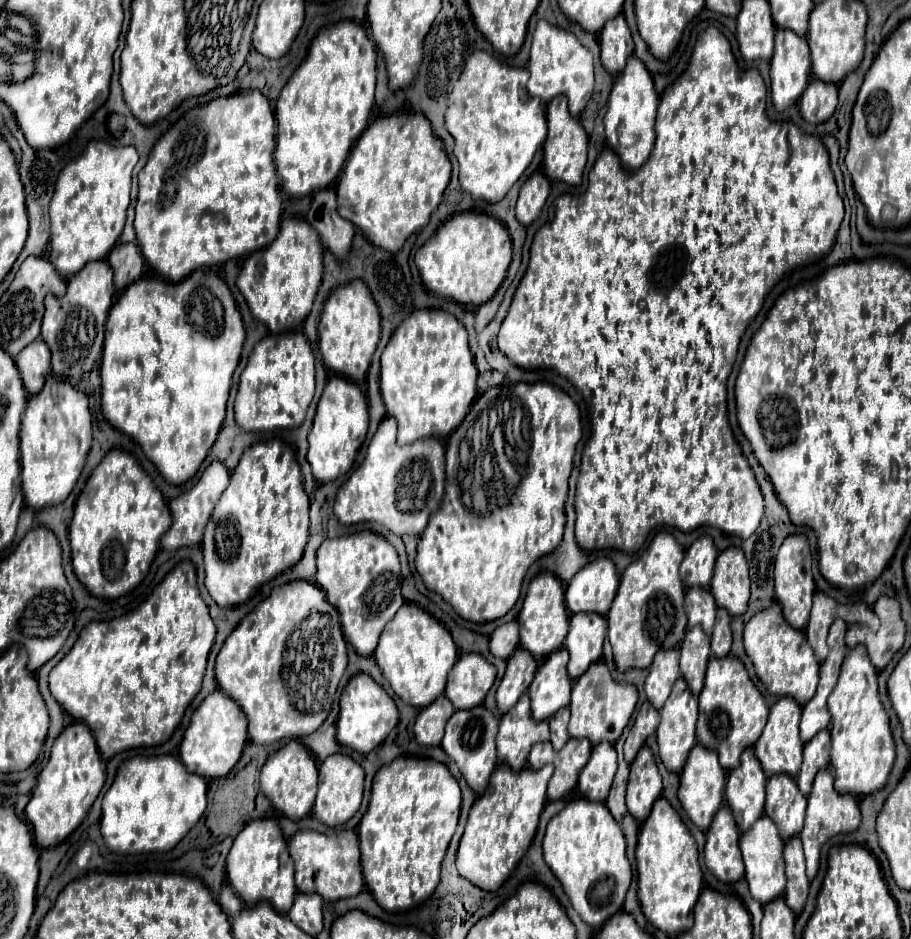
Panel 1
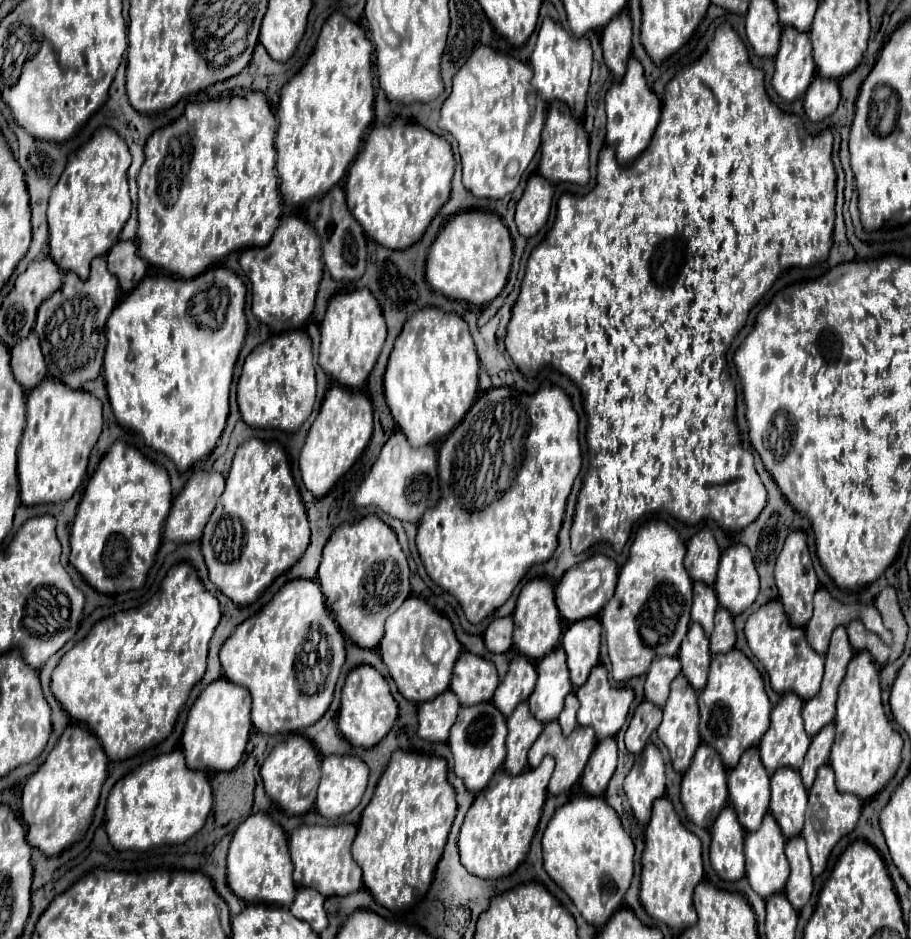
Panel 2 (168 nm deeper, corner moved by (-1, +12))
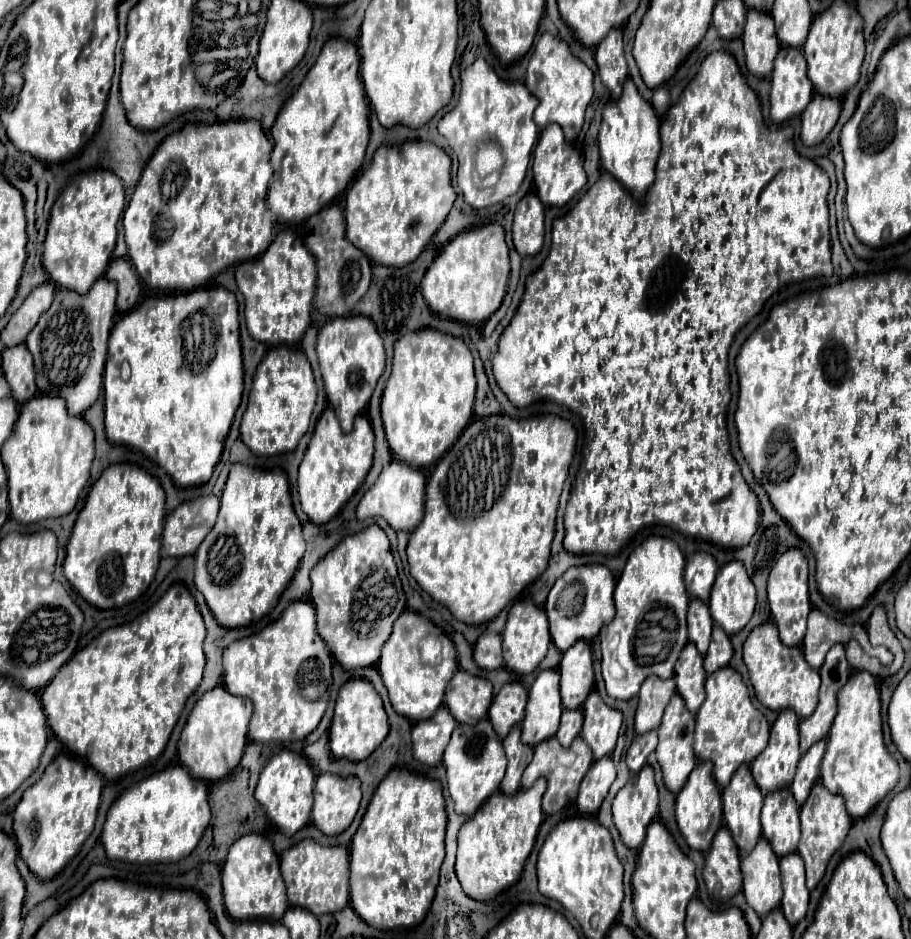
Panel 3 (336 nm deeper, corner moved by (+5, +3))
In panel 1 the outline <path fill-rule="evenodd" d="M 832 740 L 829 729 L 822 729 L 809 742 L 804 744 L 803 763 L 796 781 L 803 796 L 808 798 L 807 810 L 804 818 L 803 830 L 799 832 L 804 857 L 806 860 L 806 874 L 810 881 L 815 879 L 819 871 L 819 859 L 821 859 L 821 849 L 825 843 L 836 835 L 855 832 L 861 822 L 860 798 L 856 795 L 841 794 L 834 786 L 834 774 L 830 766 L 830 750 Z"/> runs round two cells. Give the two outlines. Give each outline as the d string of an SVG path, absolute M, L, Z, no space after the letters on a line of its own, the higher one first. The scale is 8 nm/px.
M822 729L815 737L804 744L802 767L800 767L799 774L796 775L796 781L799 790L803 792L803 796L808 797L813 780L819 770L830 766L831 746L832 740L829 729Z
M831 768L819 770L813 780L812 789L808 795L808 805L804 818L803 830L799 832L804 857L806 860L806 874L810 881L815 879L817 871L819 871L819 859L821 859L821 849L825 843L836 835L848 834L855 832L859 828L861 822L860 798L856 795L841 794L834 786L834 774Z

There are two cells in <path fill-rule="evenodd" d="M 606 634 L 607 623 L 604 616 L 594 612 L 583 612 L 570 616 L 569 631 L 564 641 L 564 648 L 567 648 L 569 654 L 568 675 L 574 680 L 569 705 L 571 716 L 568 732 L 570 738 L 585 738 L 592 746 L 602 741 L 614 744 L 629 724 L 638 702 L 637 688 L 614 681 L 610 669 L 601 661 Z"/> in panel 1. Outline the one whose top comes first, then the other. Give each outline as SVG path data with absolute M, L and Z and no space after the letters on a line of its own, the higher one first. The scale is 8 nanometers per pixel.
M583 612L570 616L570 626L564 641L569 661L568 675L571 680L586 674L590 665L602 660L603 641L607 634L606 618L598 613Z
M595 662L590 665L586 674L574 680L569 705L571 716L568 732L570 738L585 738L591 742L592 746L602 741L614 744L629 724L638 702L637 688L634 685L614 681L609 670L605 662Z

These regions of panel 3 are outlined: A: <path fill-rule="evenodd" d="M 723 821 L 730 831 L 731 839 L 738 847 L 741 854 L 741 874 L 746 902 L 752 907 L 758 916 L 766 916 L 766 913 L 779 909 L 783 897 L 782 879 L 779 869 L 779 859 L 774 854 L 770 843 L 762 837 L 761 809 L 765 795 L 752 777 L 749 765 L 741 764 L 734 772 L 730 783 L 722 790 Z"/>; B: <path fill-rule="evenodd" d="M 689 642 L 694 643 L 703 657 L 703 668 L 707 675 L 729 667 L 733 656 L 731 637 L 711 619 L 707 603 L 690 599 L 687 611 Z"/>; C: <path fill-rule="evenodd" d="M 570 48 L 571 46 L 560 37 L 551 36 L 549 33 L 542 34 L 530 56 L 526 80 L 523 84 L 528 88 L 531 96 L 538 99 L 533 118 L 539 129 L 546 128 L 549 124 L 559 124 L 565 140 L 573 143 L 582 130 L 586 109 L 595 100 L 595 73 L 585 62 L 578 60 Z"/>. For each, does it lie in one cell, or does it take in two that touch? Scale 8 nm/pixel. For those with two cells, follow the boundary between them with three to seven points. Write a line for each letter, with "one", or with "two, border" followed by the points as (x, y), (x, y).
A: two, border (761, 836), (751, 851), (741, 855)
B: two, border (714, 624), (709, 641), (704, 657)
C: one

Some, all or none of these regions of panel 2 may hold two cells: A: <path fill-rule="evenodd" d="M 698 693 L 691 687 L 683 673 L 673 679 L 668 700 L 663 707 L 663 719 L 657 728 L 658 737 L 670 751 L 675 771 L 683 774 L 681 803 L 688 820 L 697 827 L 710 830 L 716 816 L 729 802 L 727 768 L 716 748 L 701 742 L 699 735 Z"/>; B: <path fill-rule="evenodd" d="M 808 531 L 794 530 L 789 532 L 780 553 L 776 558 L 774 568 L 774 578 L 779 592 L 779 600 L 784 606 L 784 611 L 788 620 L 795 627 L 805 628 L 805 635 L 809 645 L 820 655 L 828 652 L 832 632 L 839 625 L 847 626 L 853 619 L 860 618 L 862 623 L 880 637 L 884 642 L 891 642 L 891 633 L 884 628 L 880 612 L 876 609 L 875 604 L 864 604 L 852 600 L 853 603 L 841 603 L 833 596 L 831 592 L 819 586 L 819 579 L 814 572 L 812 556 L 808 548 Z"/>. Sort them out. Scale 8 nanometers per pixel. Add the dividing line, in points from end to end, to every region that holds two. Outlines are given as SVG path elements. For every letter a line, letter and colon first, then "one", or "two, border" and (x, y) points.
A: two, border (700, 741), (692, 758), (683, 774)
B: two, border (819, 586), (812, 595), (812, 613), (805, 628)

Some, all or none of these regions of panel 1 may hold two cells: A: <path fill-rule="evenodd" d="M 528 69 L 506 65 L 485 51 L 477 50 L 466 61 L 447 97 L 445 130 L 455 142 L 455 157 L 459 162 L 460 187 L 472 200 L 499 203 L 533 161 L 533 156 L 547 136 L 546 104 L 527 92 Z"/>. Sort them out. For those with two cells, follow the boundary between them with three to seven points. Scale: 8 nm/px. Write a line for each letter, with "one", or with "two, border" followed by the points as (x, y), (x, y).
A: one

